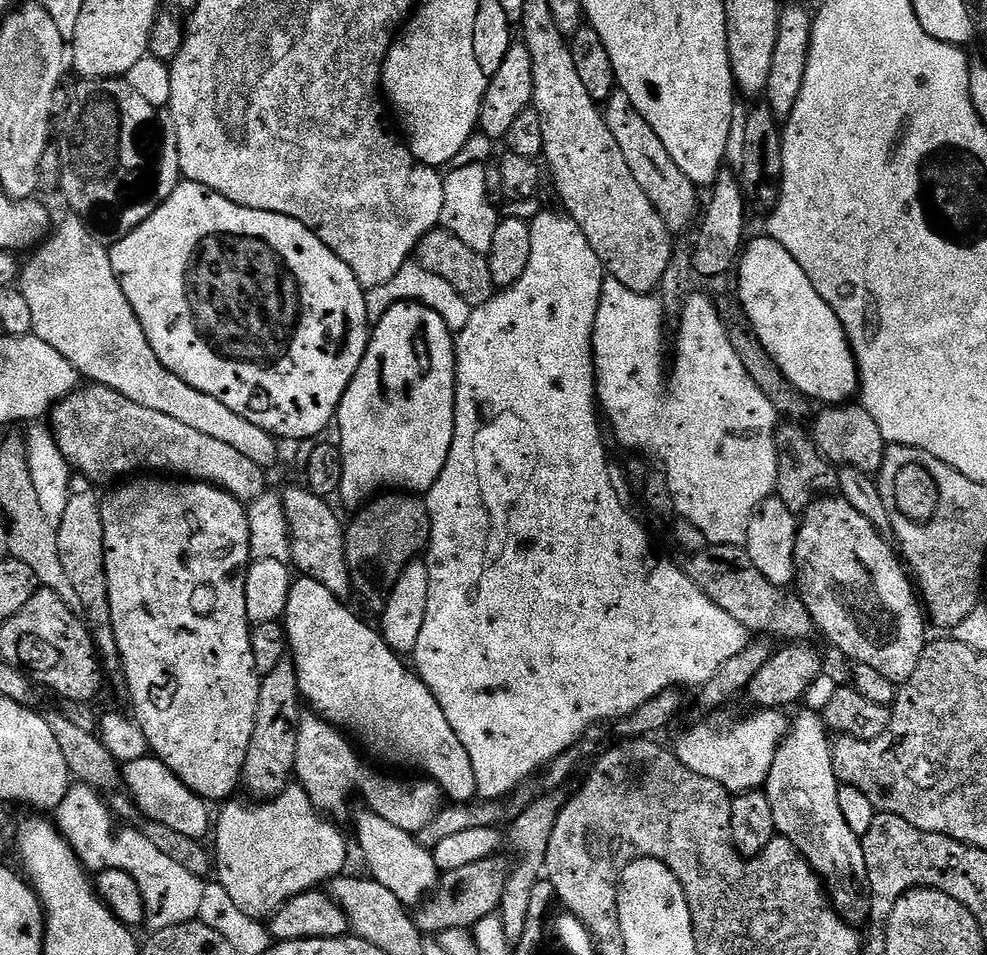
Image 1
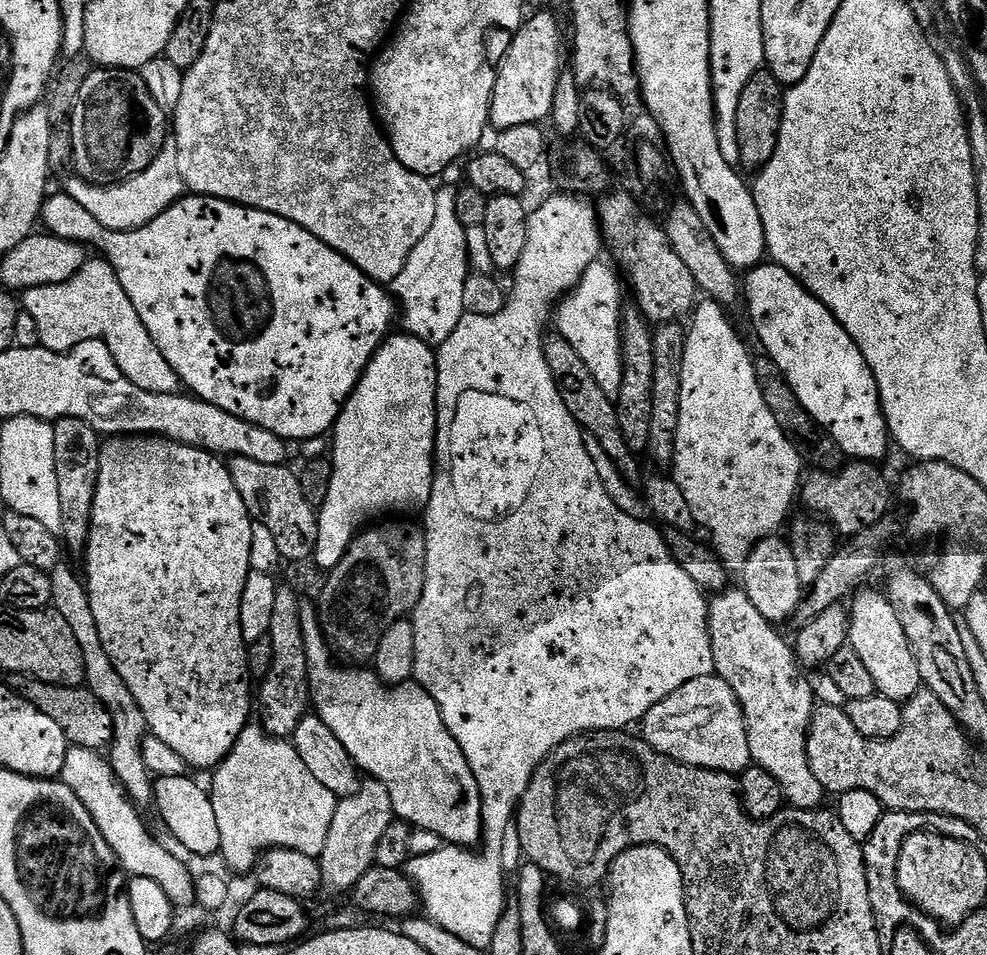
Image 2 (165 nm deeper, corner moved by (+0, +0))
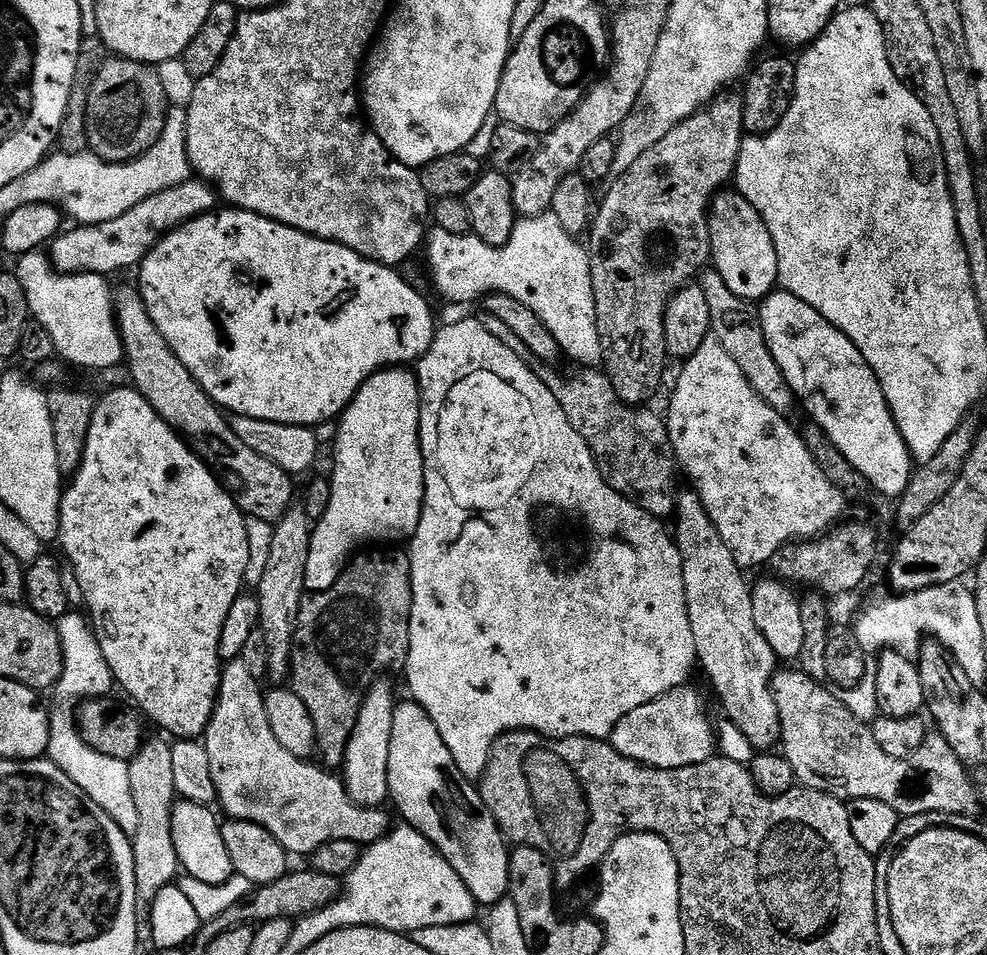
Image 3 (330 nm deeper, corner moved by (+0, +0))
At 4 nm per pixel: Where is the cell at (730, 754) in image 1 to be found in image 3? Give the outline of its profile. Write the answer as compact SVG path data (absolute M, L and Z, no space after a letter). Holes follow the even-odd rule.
M692 686L675 688L638 710L630 710L618 726L614 726L610 743L618 754L651 768L681 768L701 764L718 752L718 732L708 721L704 700Z

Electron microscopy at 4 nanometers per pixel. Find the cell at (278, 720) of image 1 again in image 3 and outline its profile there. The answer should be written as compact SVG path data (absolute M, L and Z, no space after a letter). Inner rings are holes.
M293 506L288 513L277 520L272 533L274 542L270 542L270 559L266 562L266 571L262 573L262 582L258 586L260 602L259 632L270 646L270 666L267 679L276 686L283 685L292 671L292 635L296 632L298 610L302 598L306 595L306 557L310 555L313 521L308 519L303 507Z

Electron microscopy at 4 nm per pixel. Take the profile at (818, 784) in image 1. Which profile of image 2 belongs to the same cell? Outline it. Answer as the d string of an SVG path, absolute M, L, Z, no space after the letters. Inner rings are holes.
M739 587L731 588L717 591L708 605L708 629L710 646L714 652L715 675L721 676L738 698L746 722L746 738L750 742L752 764L766 770L766 774L774 774L774 782L782 786L782 794L791 807L820 808L826 799L826 793L822 782L814 778L814 770L810 770L808 757L808 727L812 721L814 688L812 692L812 684L804 677L805 669L796 659L793 645L789 641L787 644L772 629L775 627L770 621L758 614L758 606L750 602L743 590Z

